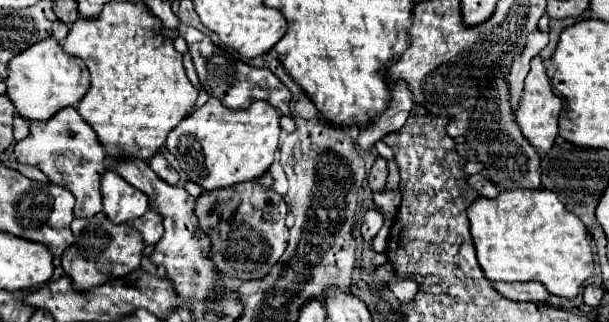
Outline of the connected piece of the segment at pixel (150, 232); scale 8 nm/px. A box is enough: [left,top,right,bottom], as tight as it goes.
[131,208,163,244]

